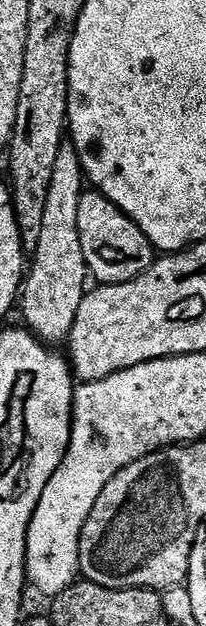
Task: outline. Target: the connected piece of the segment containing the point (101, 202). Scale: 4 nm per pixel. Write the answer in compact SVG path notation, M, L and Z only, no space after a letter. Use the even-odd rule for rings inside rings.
M96 191L82 192L79 199L79 244L83 247L83 259L87 263L92 280L103 285L127 283L143 275L155 260L155 250L147 235L143 235L141 228L119 206L111 203L111 199Z

